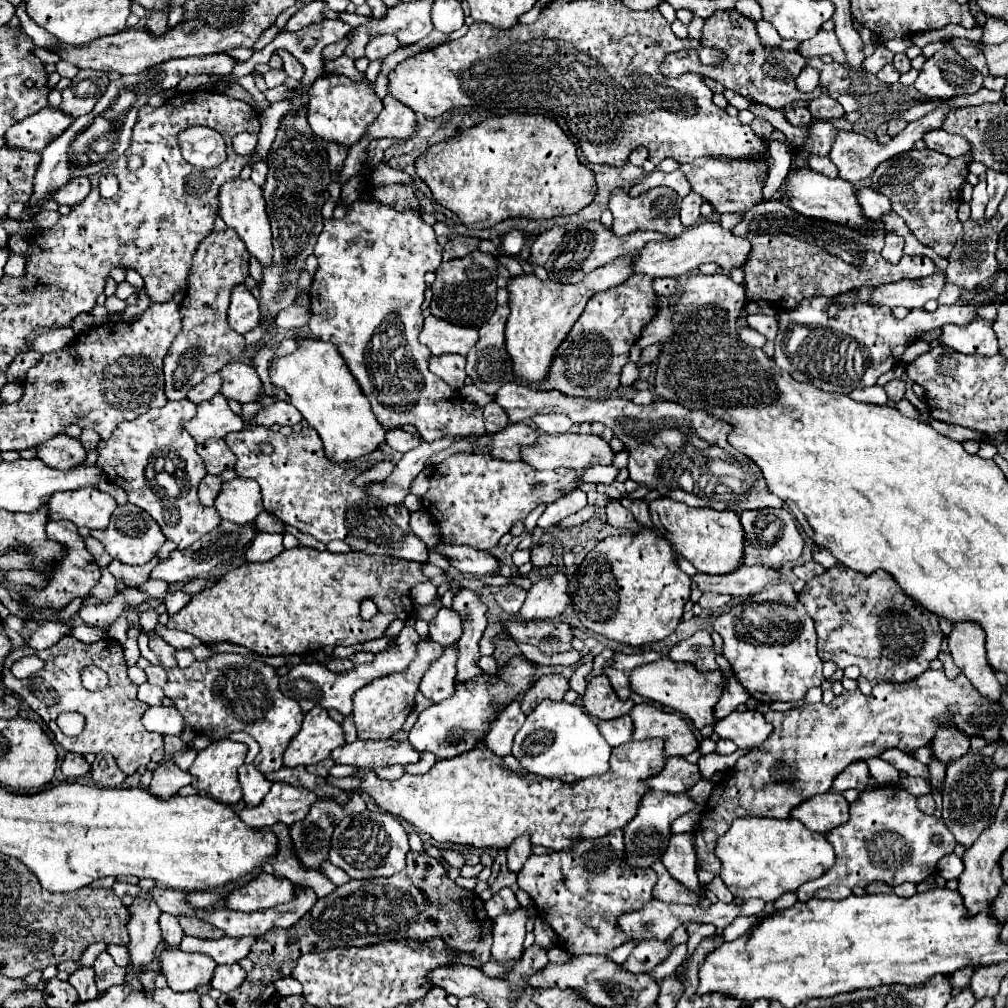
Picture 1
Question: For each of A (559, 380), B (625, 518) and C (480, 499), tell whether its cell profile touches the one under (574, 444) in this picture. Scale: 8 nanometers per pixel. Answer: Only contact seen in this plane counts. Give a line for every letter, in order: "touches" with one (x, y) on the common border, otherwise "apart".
A: apart
B: apart
C: touches (542, 469)

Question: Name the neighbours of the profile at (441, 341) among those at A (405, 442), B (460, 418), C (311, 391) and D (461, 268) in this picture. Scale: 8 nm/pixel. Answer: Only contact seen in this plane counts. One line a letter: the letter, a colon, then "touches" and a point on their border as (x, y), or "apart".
A: apart
B: touches (421, 342)
C: apart
D: touches (453, 323)

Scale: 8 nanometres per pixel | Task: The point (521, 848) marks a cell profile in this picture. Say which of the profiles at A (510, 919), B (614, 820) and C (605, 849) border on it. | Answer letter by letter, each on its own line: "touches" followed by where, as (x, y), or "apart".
A: apart
B: touches (521, 836)
C: touches (523, 864)

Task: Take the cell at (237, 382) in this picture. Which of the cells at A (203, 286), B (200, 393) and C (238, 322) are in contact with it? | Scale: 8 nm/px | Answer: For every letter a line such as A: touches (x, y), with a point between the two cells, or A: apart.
A: touches (228, 363)
B: touches (221, 381)
C: apart

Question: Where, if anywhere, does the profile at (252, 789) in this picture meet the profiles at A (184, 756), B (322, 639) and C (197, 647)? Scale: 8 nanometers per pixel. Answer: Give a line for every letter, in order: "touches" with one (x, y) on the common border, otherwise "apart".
A: apart
B: apart
C: apart

